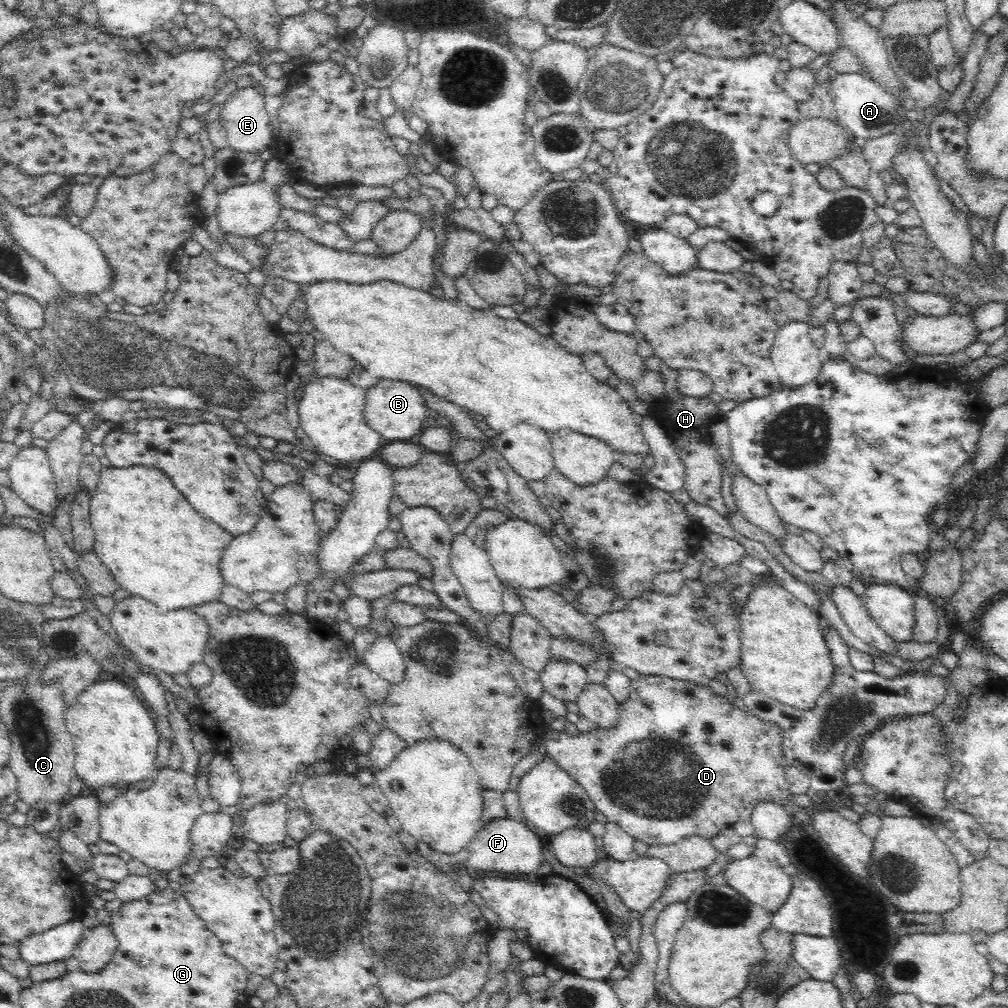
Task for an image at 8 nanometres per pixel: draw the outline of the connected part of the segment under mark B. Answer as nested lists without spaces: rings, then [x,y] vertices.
[[[380,379],[374,386],[367,389],[363,410],[364,421],[368,427],[380,434],[384,444],[395,441],[406,442],[412,436],[420,434],[422,424],[430,415],[420,391],[409,383]]]

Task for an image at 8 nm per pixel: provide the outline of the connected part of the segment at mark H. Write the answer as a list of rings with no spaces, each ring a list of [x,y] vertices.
[[[685,396],[679,399],[658,400],[651,405],[647,416],[651,416],[661,423],[667,435],[672,439],[678,457],[686,466],[684,489],[690,495],[690,499],[700,505],[710,506],[727,520],[729,509],[725,506],[721,494],[722,475],[726,471],[724,460],[716,452],[711,435],[707,430],[712,422],[716,422],[719,417],[724,415],[718,415],[718,409],[708,397]]]

